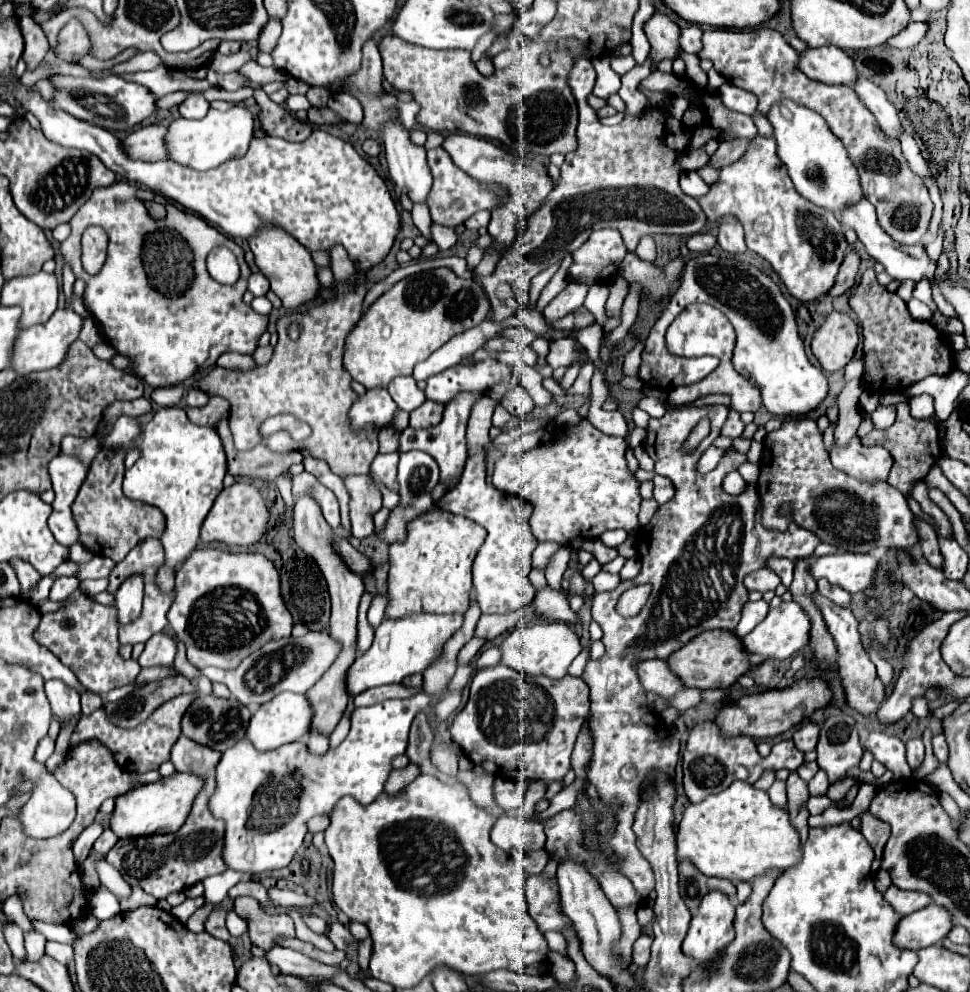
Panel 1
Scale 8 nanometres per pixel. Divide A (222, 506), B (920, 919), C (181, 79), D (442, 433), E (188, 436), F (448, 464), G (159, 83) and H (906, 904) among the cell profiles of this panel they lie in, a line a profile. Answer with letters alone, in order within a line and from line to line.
A
B
C G
D F
E
H

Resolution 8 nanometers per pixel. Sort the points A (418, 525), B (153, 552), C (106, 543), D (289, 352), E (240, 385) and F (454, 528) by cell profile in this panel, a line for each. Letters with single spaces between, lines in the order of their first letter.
A F
B
C
D E

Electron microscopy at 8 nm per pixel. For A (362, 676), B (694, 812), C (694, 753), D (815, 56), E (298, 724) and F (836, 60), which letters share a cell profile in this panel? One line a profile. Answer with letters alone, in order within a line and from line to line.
A
B
C
D F
E

